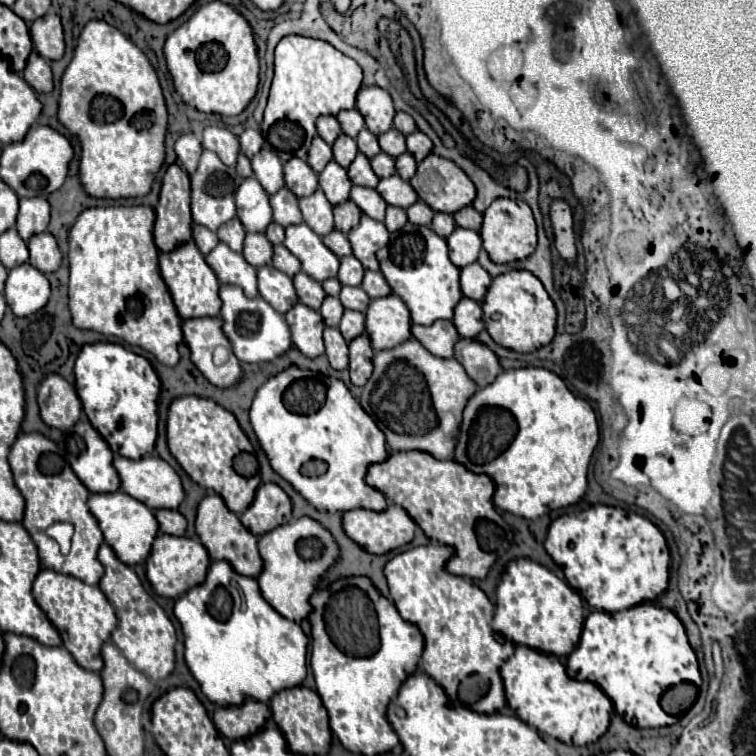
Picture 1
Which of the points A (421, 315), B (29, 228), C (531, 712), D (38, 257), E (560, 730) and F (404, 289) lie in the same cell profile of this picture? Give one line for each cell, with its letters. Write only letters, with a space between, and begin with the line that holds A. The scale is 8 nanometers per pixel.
A F
B
C E
D

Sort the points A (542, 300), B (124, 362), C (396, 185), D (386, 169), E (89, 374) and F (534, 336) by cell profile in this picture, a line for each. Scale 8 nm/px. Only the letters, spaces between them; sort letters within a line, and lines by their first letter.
A F
B E
C
D

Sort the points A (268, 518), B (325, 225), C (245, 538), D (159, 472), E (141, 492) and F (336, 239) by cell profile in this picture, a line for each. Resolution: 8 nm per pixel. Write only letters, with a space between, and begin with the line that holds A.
A
B
C
D E
F

